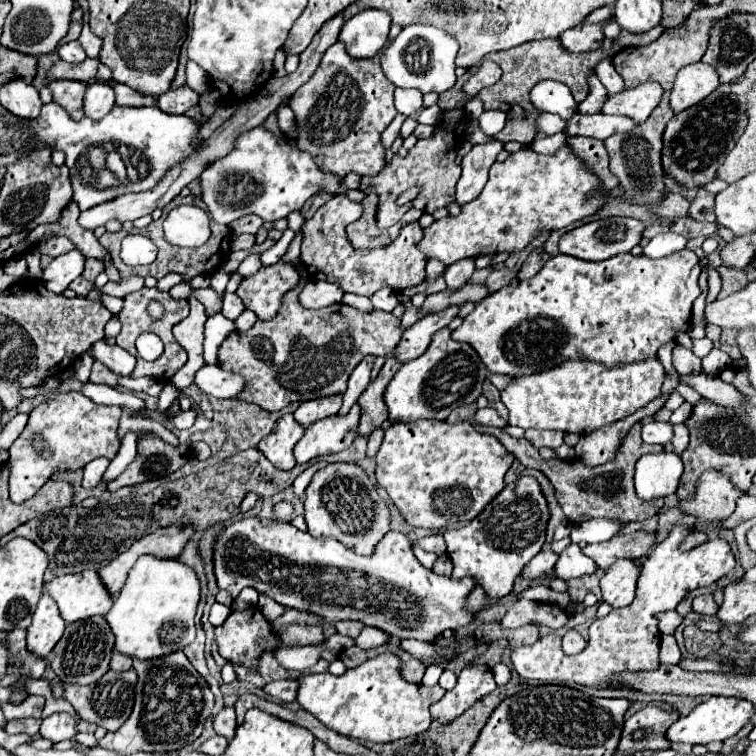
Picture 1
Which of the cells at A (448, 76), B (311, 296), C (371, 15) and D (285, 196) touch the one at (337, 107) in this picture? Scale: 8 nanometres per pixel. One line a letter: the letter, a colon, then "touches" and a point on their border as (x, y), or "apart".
A: touches (384, 74)
B: apart
C: touches (355, 58)
D: touches (318, 163)

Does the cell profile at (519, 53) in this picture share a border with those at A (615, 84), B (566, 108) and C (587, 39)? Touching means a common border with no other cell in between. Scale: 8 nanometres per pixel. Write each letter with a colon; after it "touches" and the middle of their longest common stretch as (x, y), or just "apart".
A: touches (599, 62)
B: touches (553, 80)
C: touches (574, 53)

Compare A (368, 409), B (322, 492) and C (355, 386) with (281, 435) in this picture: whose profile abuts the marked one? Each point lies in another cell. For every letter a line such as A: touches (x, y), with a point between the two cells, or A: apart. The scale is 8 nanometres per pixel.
A: apart
B: apart
C: apart

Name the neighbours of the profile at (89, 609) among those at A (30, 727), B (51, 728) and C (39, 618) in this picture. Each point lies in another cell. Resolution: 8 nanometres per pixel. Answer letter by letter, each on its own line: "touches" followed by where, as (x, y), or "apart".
A: apart
B: apart
C: touches (56, 607)

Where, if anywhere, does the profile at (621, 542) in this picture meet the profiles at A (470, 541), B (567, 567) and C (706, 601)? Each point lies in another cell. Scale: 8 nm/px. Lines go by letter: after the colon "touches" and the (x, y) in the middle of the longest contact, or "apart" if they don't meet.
A: apart
B: touches (588, 557)
C: apart

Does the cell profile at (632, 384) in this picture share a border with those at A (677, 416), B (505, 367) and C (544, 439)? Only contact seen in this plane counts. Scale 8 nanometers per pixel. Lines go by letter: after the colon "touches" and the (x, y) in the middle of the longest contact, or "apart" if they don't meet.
A: apart
B: touches (588, 359)
C: touches (546, 429)

